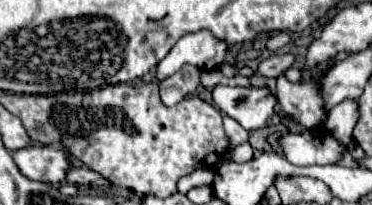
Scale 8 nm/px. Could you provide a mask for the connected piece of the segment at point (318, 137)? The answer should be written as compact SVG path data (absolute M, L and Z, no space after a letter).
M312 128L304 132L286 132L278 138L284 158L296 166L336 164L344 148L328 134L326 128Z

